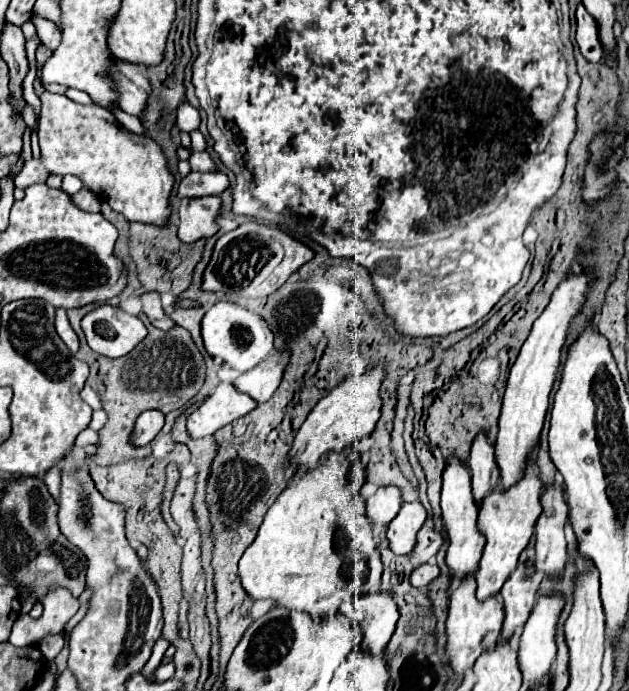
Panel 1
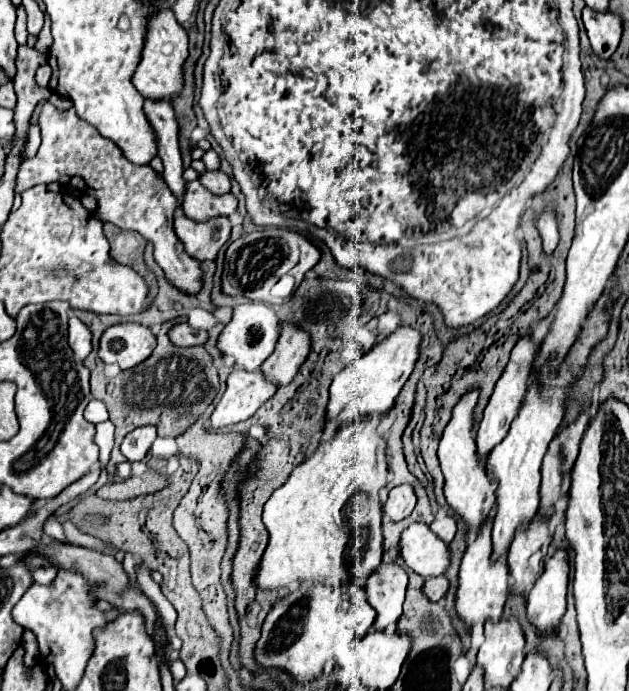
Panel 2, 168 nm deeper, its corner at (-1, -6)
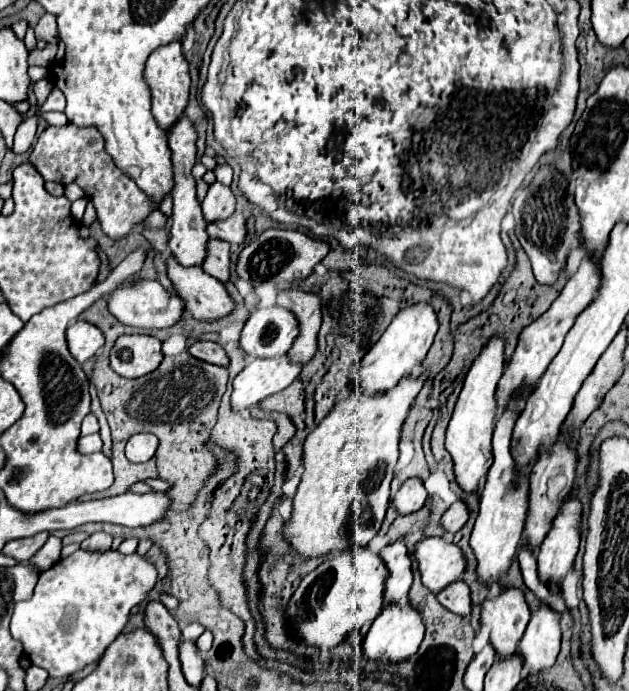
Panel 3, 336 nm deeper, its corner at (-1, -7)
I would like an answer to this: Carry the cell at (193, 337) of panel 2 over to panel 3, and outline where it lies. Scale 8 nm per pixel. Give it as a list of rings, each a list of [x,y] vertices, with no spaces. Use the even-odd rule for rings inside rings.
[[[196,342],[188,352],[194,358],[198,358],[202,362],[208,362],[208,364],[216,364],[216,366],[224,366],[224,368],[230,364],[228,354],[216,342]]]

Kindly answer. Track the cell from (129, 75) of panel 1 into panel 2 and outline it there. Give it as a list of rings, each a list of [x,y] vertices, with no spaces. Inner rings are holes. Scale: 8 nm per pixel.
[[[144,99],[144,113],[156,137],[158,157],[164,161],[164,179],[182,203],[182,187],[186,187],[186,181],[182,179],[184,169],[178,147],[178,123],[170,99]]]

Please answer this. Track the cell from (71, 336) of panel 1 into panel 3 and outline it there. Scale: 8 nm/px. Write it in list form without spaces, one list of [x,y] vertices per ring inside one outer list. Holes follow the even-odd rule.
[[[76,320],[72,326],[66,330],[66,340],[68,340],[68,350],[70,354],[84,364],[90,360],[102,346],[104,346],[104,334],[100,328],[96,328],[90,322]]]

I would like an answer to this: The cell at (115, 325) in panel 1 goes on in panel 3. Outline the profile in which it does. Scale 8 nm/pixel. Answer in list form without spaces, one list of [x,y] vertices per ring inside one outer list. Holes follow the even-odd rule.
[[[120,336],[110,352],[110,366],[124,378],[154,372],[162,362],[162,342],[154,336]]]

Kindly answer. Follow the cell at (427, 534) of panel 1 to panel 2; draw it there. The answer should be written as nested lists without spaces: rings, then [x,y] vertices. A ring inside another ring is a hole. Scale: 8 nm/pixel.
[[[444,517],[444,519],[436,519],[432,521],[430,525],[432,533],[438,535],[446,545],[454,539],[454,533],[456,533],[456,521],[452,517]]]

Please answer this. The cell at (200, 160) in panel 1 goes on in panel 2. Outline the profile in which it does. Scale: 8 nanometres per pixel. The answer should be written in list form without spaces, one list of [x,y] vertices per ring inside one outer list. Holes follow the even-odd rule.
[[[204,171],[198,179],[212,193],[226,193],[226,191],[230,191],[230,181],[228,181],[226,173],[222,173],[222,171]]]

